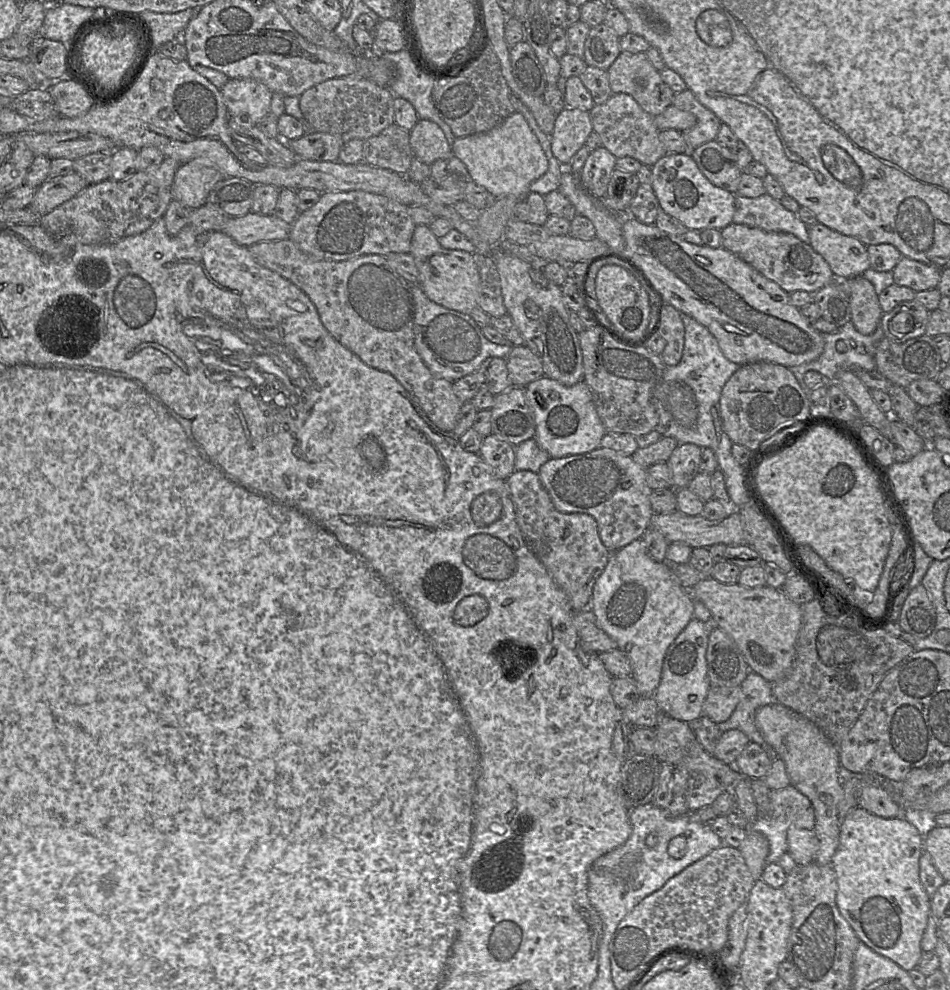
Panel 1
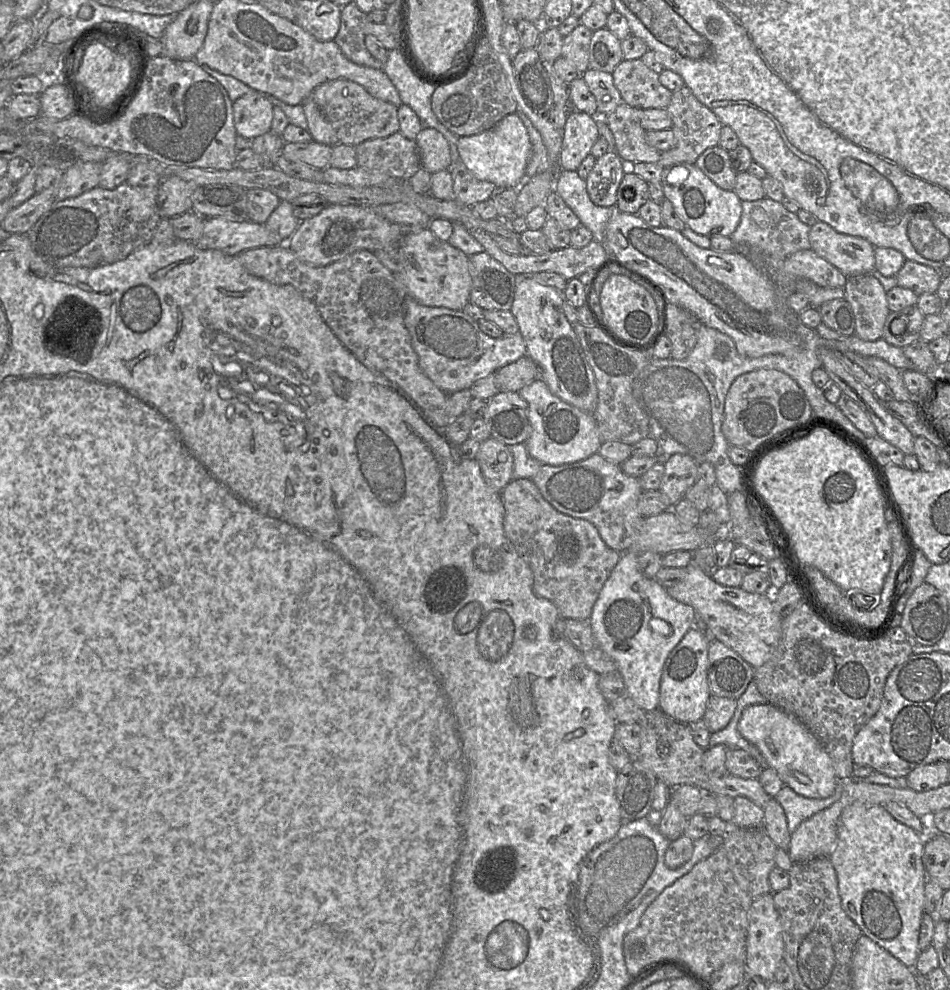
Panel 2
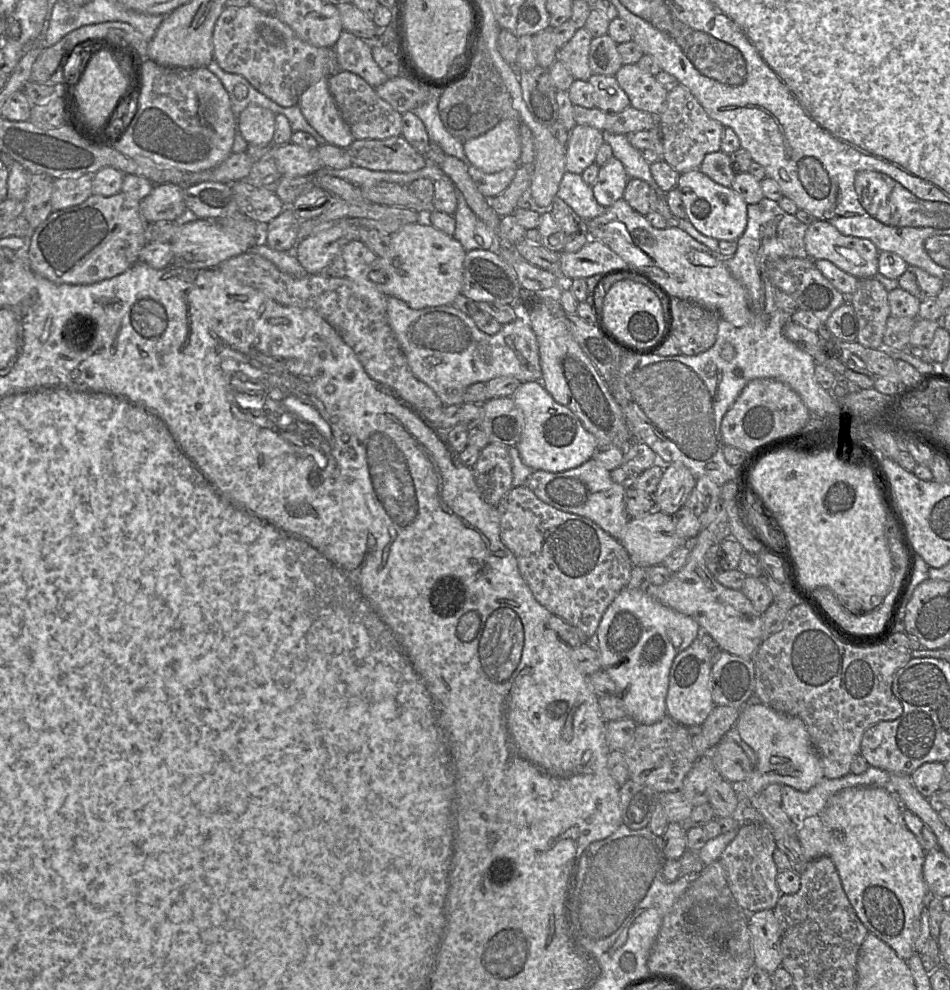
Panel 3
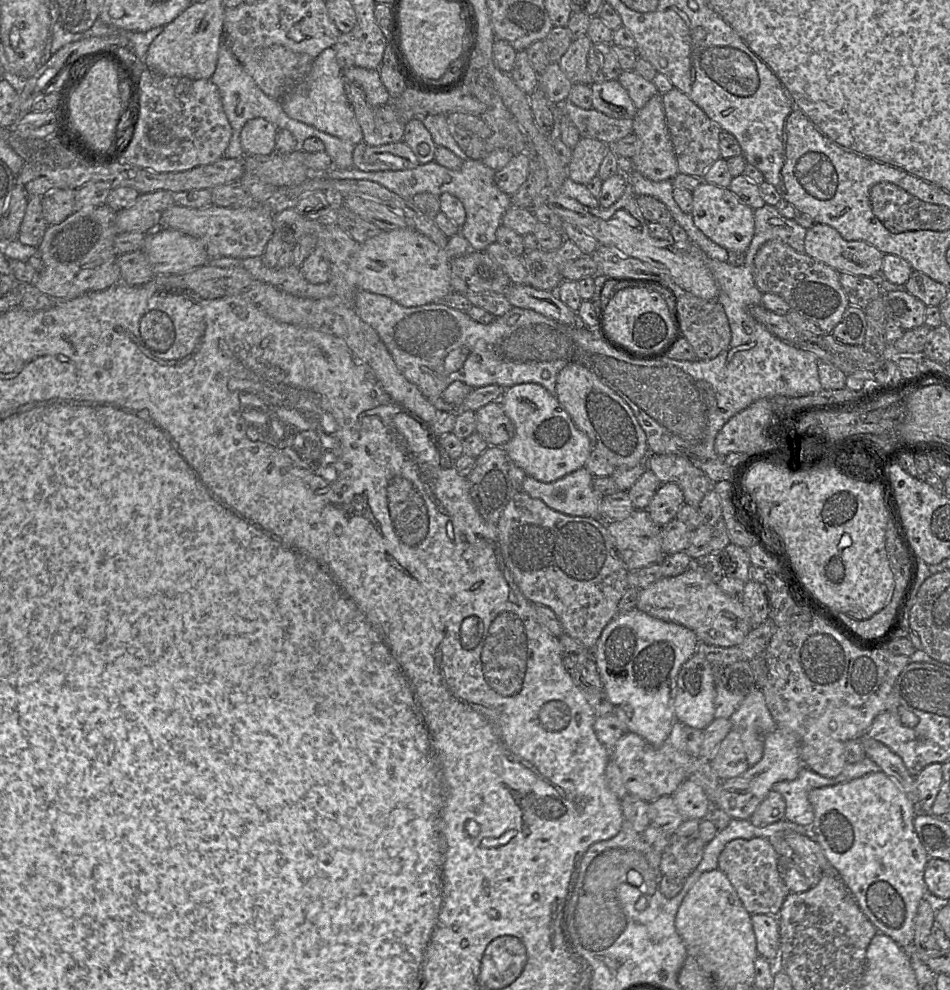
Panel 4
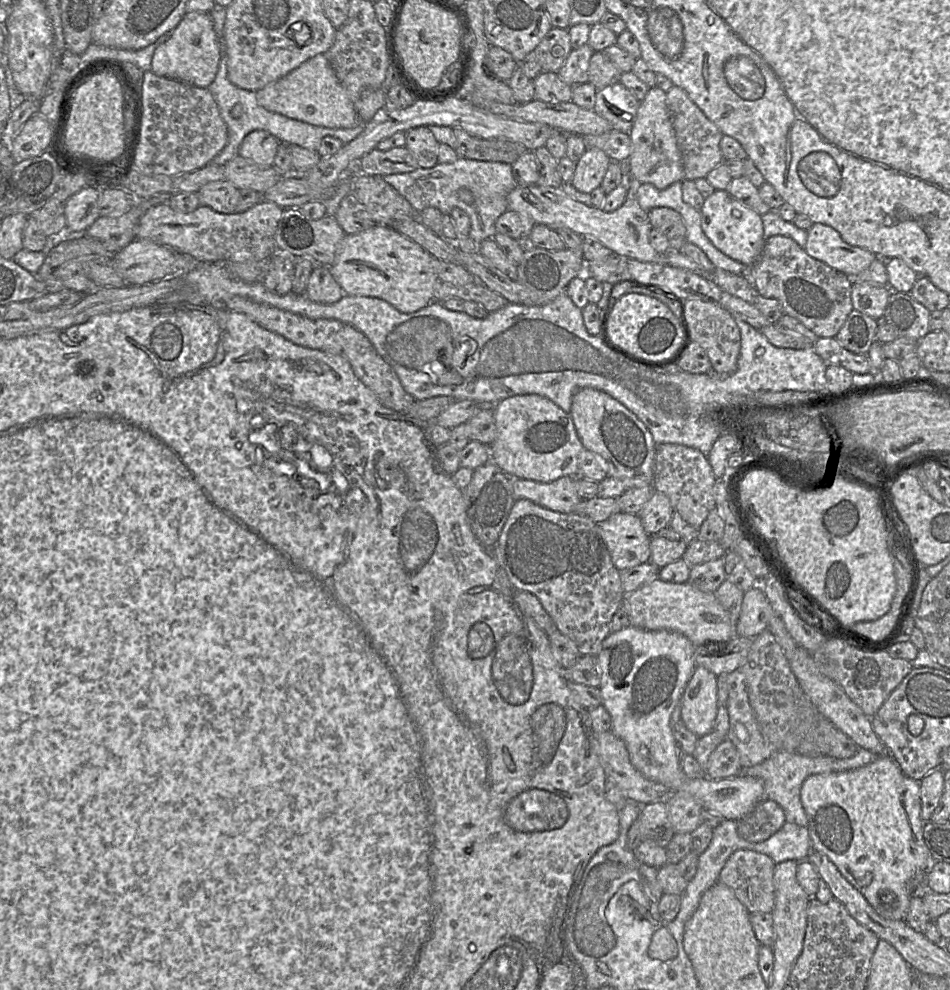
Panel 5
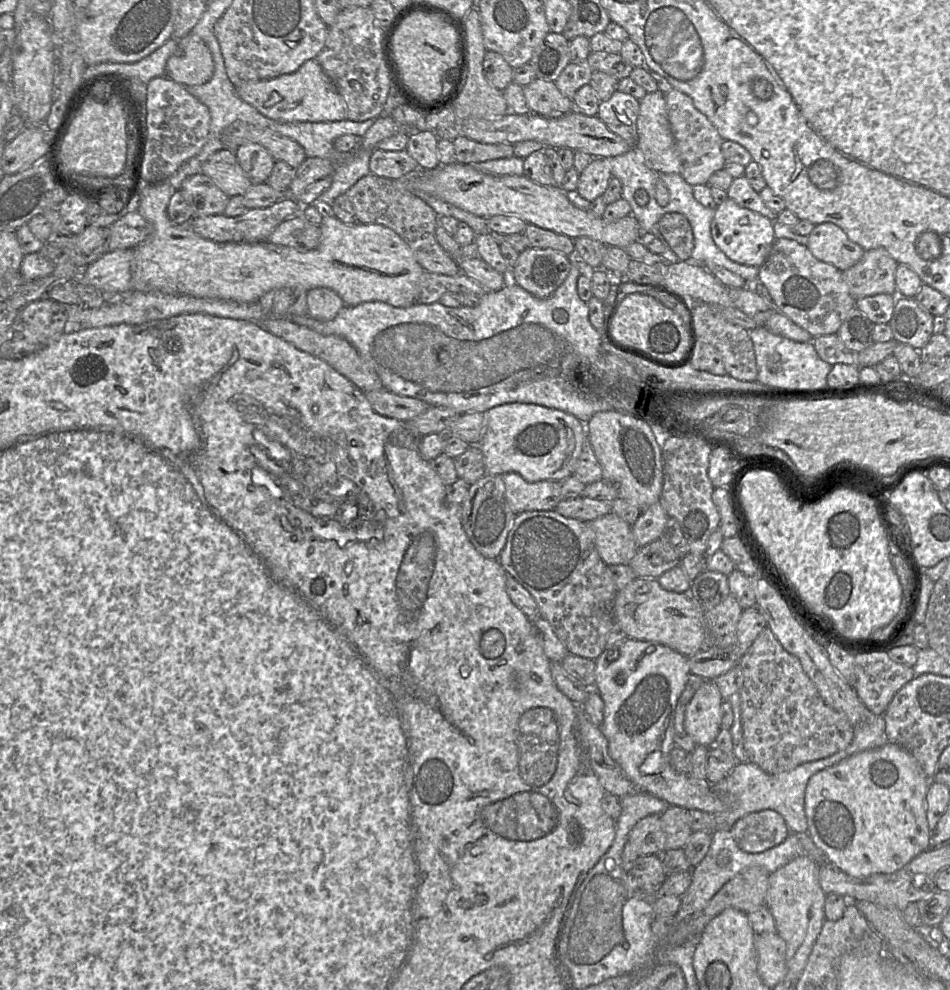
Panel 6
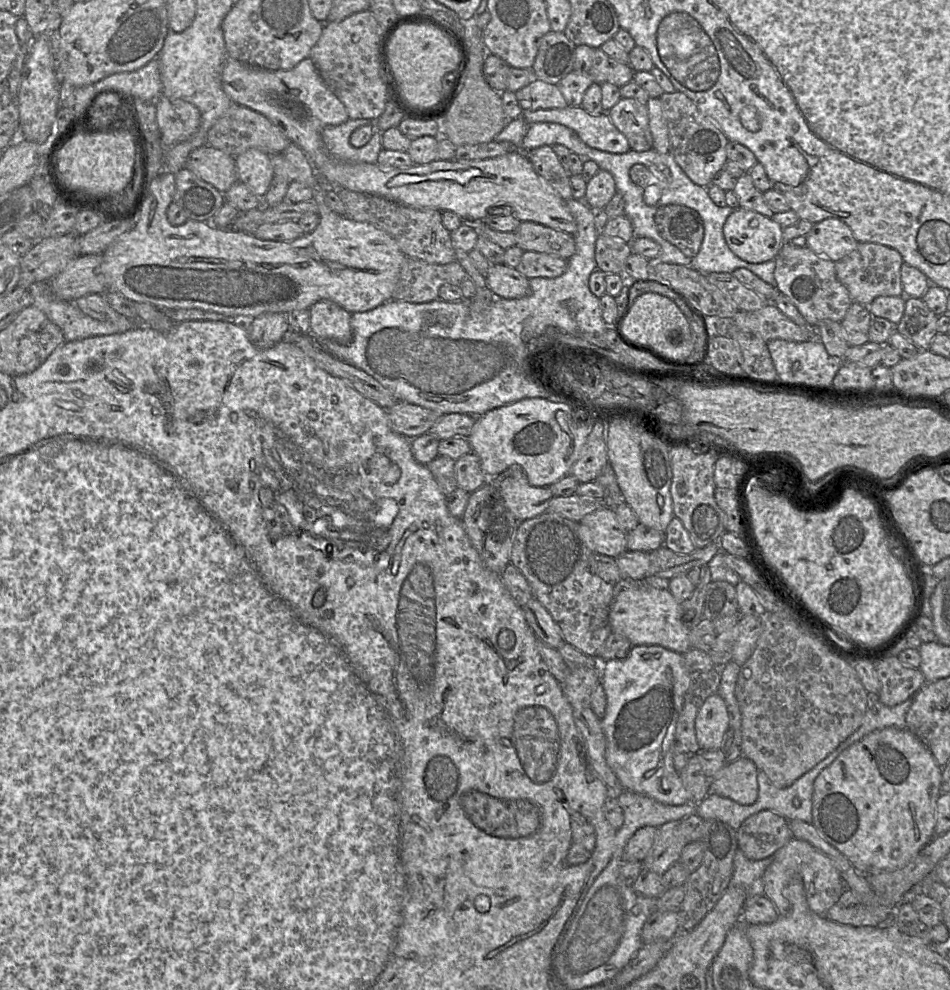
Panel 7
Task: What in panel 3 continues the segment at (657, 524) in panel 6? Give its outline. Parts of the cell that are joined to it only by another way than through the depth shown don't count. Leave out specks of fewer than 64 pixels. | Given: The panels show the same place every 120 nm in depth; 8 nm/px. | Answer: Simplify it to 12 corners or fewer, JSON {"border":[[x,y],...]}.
{"border":[[671,463],[653,494],[656,509],[673,515],[685,505],[696,478]]}

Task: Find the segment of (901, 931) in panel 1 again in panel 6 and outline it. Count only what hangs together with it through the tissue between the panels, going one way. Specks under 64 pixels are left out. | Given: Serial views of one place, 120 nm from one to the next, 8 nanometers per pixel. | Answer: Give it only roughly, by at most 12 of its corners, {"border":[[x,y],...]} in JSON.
{"border":[[896,744],[809,779],[807,833],[851,877],[930,848],[930,783]]}

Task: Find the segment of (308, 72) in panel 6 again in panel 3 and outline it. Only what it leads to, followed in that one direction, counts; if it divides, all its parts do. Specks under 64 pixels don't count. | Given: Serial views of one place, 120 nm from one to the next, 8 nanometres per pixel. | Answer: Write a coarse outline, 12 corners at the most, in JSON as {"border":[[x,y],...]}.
{"border":[[323,77],[297,106],[328,144],[355,139]]}

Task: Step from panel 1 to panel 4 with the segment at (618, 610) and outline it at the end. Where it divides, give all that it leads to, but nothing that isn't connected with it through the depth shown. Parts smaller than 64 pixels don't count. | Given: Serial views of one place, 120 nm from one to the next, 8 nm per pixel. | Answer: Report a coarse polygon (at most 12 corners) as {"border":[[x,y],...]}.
{"border":[[637,608],[593,650],[627,732],[654,747],[676,720],[696,634]]}

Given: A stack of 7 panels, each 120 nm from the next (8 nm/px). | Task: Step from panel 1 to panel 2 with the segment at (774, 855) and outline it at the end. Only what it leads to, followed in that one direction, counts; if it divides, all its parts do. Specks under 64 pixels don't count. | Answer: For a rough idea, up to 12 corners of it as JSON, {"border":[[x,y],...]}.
{"border":[[784,785],[774,798],[788,831],[835,803],[842,785],[823,799],[803,797]]}

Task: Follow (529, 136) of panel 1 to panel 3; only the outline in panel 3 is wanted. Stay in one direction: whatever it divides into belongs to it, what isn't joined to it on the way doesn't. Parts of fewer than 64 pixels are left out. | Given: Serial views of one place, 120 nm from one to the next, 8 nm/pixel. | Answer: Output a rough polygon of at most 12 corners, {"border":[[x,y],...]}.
{"border":[[506,119],[463,143],[491,174],[520,164],[520,125]]}

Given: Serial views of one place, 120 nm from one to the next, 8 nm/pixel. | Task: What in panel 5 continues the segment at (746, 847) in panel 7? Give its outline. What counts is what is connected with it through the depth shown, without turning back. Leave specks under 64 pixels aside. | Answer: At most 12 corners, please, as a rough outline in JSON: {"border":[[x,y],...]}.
{"border":[[762,800],[737,821],[737,832],[761,843],[779,831],[784,811]]}

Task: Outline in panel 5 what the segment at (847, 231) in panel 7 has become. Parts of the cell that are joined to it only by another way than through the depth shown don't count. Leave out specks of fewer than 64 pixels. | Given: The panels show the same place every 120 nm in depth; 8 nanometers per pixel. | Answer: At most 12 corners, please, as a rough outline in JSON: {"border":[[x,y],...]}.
{"border":[[813,223],[806,253],[849,277],[877,258]]}

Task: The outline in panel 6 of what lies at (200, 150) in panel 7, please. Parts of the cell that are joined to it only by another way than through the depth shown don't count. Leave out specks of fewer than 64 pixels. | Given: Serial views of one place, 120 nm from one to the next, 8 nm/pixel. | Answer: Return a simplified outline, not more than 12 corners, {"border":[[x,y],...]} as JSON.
{"border":[[235,152],[210,155],[201,173],[229,197],[243,195],[252,182]]}

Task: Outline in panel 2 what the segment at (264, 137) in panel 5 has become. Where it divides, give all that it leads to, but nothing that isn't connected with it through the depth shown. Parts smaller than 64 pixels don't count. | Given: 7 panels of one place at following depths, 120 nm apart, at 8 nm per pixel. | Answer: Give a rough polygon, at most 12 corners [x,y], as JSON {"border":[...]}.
{"border":[[258,91],[233,102],[234,125],[248,140],[271,131],[273,104]]}

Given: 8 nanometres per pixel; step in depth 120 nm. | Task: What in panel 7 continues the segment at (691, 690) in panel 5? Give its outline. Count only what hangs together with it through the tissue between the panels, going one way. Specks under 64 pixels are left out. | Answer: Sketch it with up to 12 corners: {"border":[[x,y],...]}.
{"border":[[718,693],[695,719],[701,751],[719,750],[729,714]]}

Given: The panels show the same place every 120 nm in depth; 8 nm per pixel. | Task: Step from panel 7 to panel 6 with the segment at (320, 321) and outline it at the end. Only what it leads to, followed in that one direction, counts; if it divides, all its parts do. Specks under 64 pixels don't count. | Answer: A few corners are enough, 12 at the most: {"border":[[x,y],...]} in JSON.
{"border":[[332,289],[307,292],[308,315],[333,320],[345,306]]}

